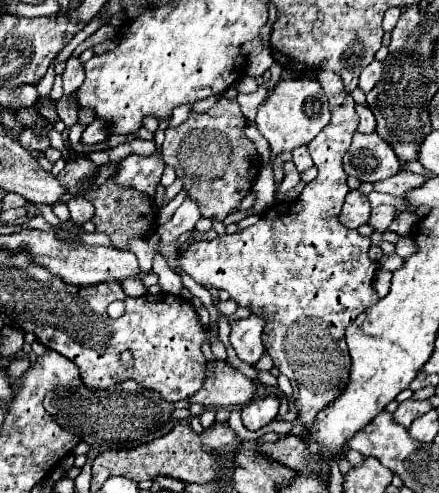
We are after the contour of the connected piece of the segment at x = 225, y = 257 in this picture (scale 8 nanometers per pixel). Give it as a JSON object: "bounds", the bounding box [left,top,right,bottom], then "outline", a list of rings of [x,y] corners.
{"bounds":[176,71,378,427],"outline":[[[320,71],[318,83],[328,97],[332,113],[330,123],[308,143],[308,151],[318,169],[318,177],[306,183],[302,195],[296,201],[276,203],[270,207],[256,225],[234,235],[220,235],[212,241],[198,241],[176,259],[176,267],[190,275],[196,283],[204,287],[224,289],[240,307],[248,305],[252,313],[266,315],[266,329],[262,335],[264,347],[280,373],[290,379],[294,389],[294,405],[304,427],[312,427],[316,415],[334,399],[338,399],[340,391],[346,389],[350,375],[350,353],[346,349],[344,331],[360,313],[378,301],[378,295],[372,287],[376,263],[370,261],[366,253],[370,239],[358,235],[354,229],[346,229],[338,221],[340,207],[346,193],[350,191],[346,185],[348,175],[342,169],[342,155],[350,147],[352,135],[358,127],[358,115],[354,109],[356,105],[350,95],[344,95],[340,75],[332,71]]]}

